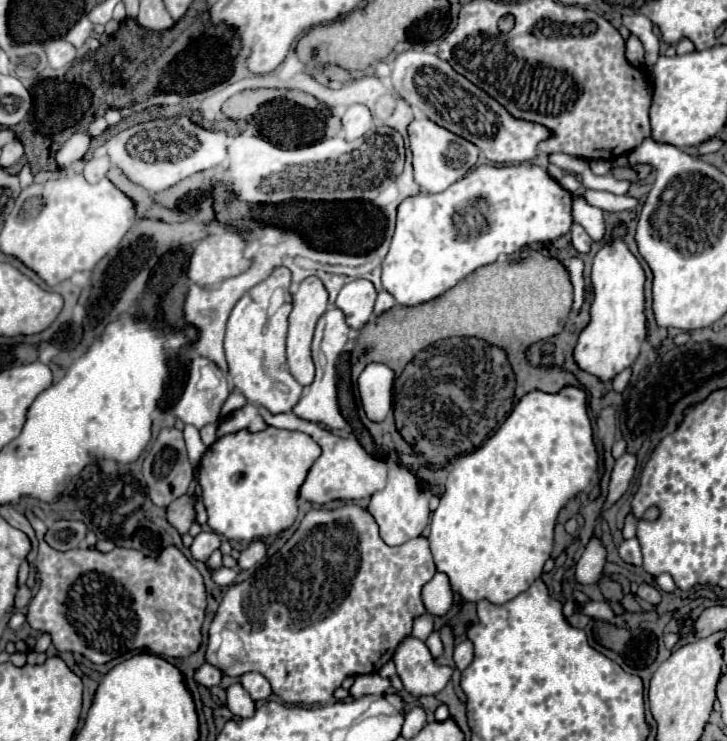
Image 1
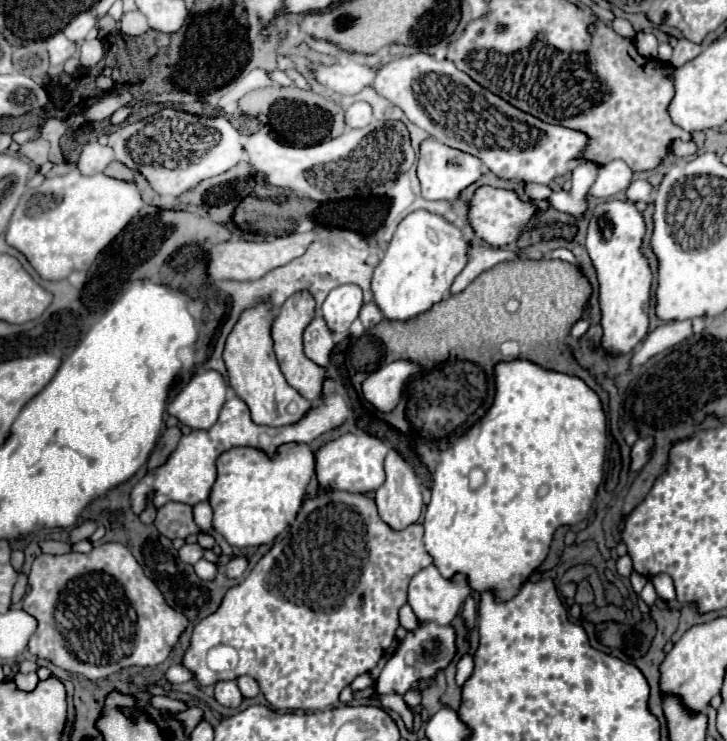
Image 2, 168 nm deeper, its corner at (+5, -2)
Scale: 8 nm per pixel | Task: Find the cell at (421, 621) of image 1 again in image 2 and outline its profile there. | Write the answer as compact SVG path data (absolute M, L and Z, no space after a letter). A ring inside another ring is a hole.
M408 603L400 607L400 611L398 611L398 619L400 619L400 625L402 625L404 629L408 629L408 631L412 631L414 627L418 627L418 619L416 619L416 615L414 615L414 611L410 609Z

